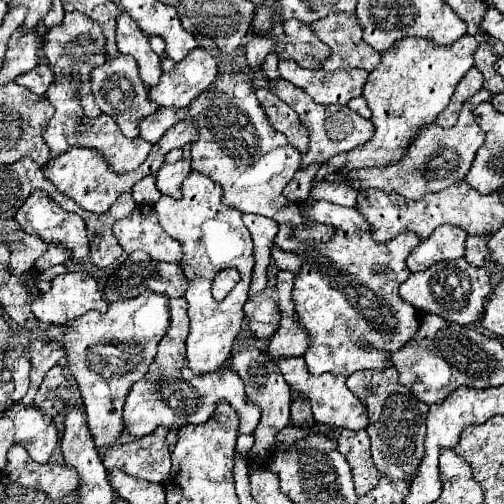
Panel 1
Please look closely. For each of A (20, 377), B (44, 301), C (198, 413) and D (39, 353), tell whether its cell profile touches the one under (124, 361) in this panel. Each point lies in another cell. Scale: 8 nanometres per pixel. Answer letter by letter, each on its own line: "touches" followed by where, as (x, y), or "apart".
A: apart
B: touches (91, 310)
C: touches (149, 364)
D: touches (57, 341)

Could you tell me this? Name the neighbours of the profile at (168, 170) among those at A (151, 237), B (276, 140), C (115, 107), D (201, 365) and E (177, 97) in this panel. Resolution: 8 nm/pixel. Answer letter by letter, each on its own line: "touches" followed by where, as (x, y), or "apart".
A: apart
B: touches (190, 158)
C: apart
D: touches (181, 190)
E: apart

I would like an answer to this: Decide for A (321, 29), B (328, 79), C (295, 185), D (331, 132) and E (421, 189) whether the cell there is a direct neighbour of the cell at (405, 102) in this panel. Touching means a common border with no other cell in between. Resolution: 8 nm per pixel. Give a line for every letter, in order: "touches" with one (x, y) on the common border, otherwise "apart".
A: touches (379, 63)
B: touches (365, 83)
C: touches (314, 175)
D: touches (355, 146)
E: touches (396, 161)

